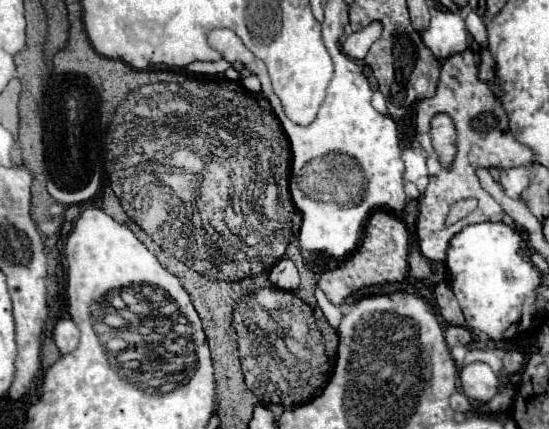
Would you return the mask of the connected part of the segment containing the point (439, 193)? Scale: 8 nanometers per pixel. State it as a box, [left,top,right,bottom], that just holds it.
[417,49,533,261]

